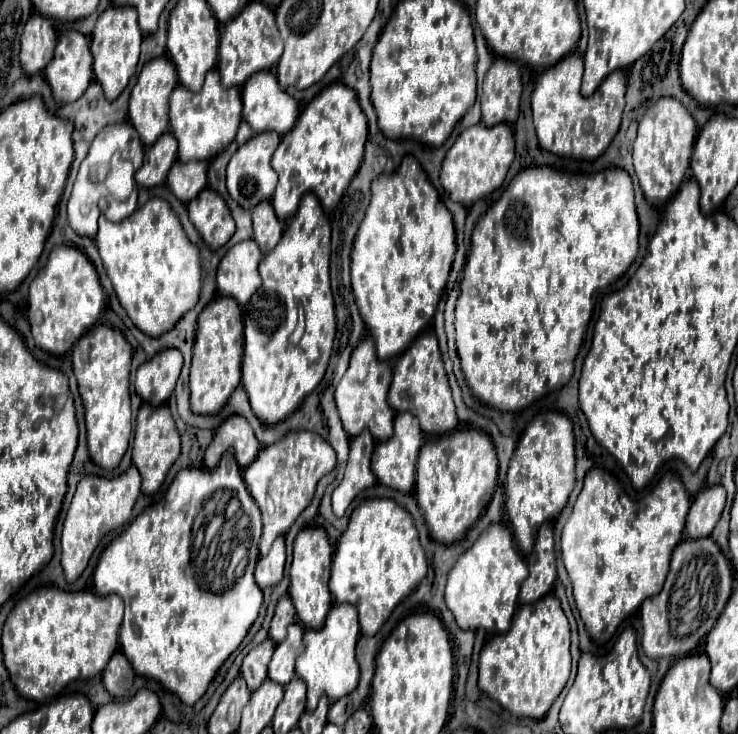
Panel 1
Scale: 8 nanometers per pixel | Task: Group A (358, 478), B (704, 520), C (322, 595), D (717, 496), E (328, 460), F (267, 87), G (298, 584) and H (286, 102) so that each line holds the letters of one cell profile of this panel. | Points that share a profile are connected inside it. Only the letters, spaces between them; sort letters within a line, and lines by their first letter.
A
B D
C G
E
F H

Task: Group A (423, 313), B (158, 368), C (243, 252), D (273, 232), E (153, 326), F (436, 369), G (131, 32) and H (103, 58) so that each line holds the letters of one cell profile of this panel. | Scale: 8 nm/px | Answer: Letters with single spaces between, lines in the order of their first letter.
A
B
C
D
E
F
G H

